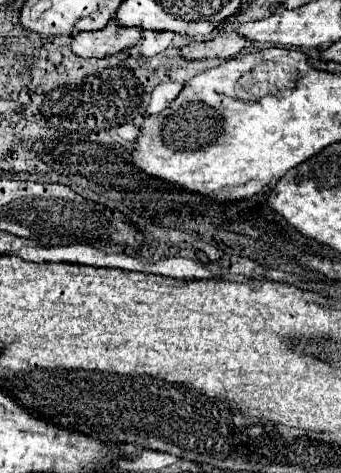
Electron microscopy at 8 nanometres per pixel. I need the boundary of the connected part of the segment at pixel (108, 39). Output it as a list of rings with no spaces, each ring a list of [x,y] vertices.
[[[110,20],[106,28],[98,32],[80,32],[72,38],[72,52],[82,58],[106,58],[134,46],[142,38],[140,28],[120,28],[116,20]]]

